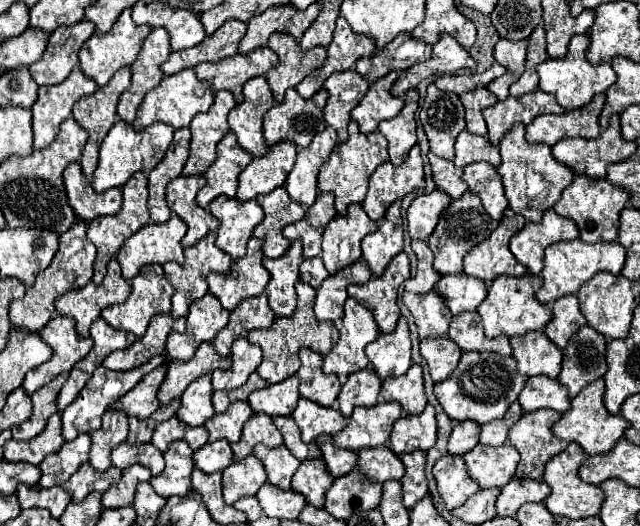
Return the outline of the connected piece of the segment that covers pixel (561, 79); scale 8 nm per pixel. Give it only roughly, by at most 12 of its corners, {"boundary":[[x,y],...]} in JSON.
{"boundary":[[588,35],[536,67],[538,87],[564,109],[604,93],[616,73],[586,59]]}

